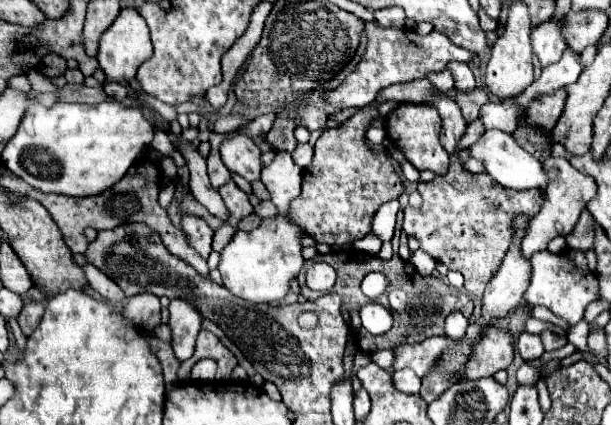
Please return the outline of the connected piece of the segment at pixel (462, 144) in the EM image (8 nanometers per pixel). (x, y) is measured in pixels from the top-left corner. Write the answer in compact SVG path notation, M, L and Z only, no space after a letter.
M478 118L469 124L464 137L458 143L459 149L466 149L476 143L484 134L485 128L481 120Z

